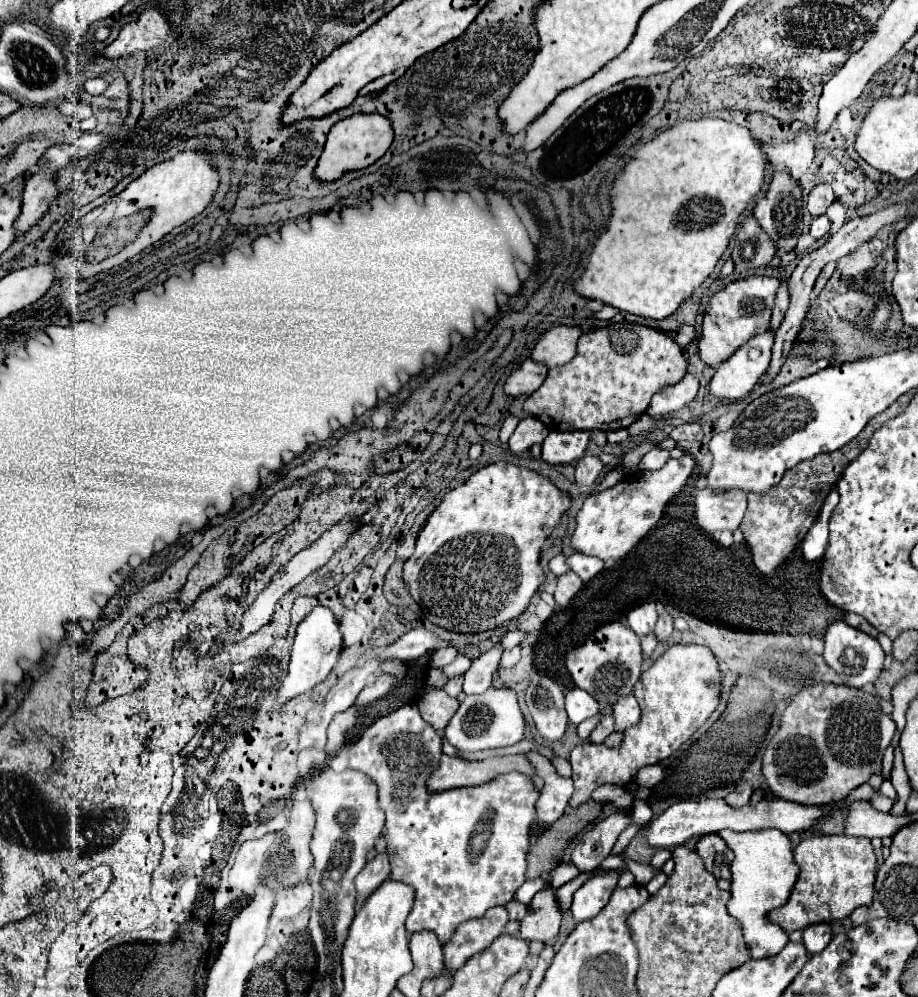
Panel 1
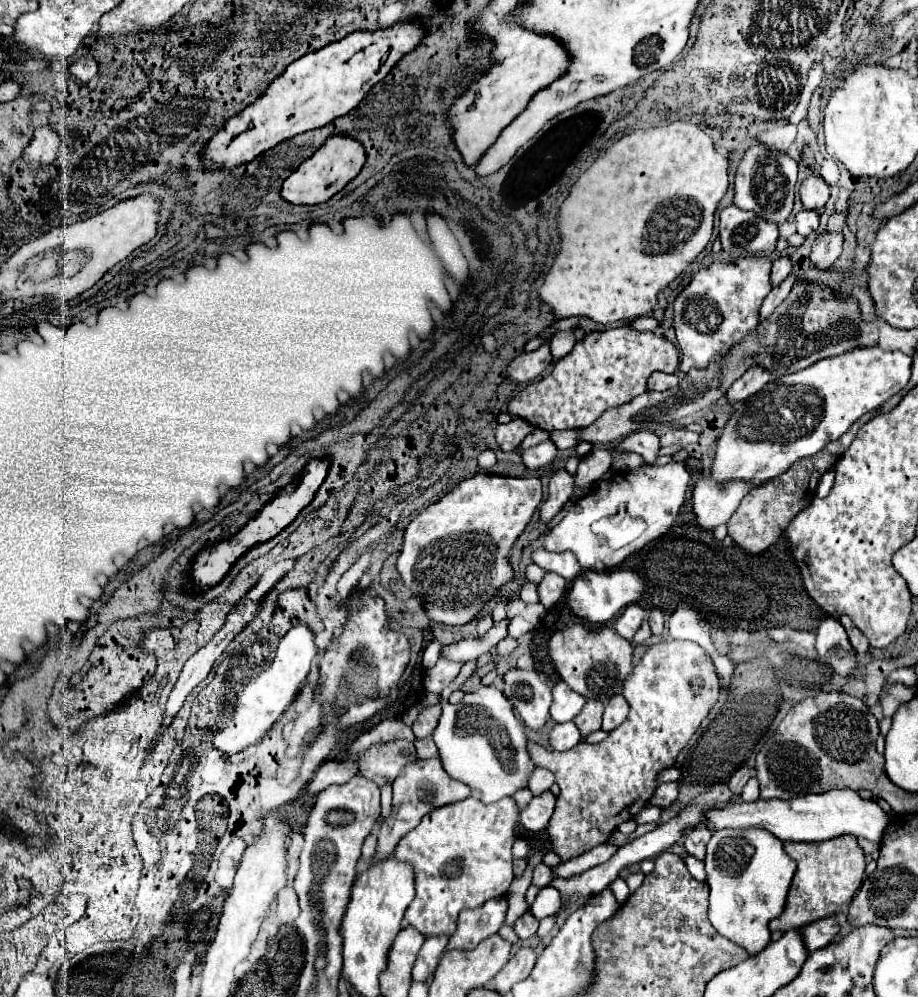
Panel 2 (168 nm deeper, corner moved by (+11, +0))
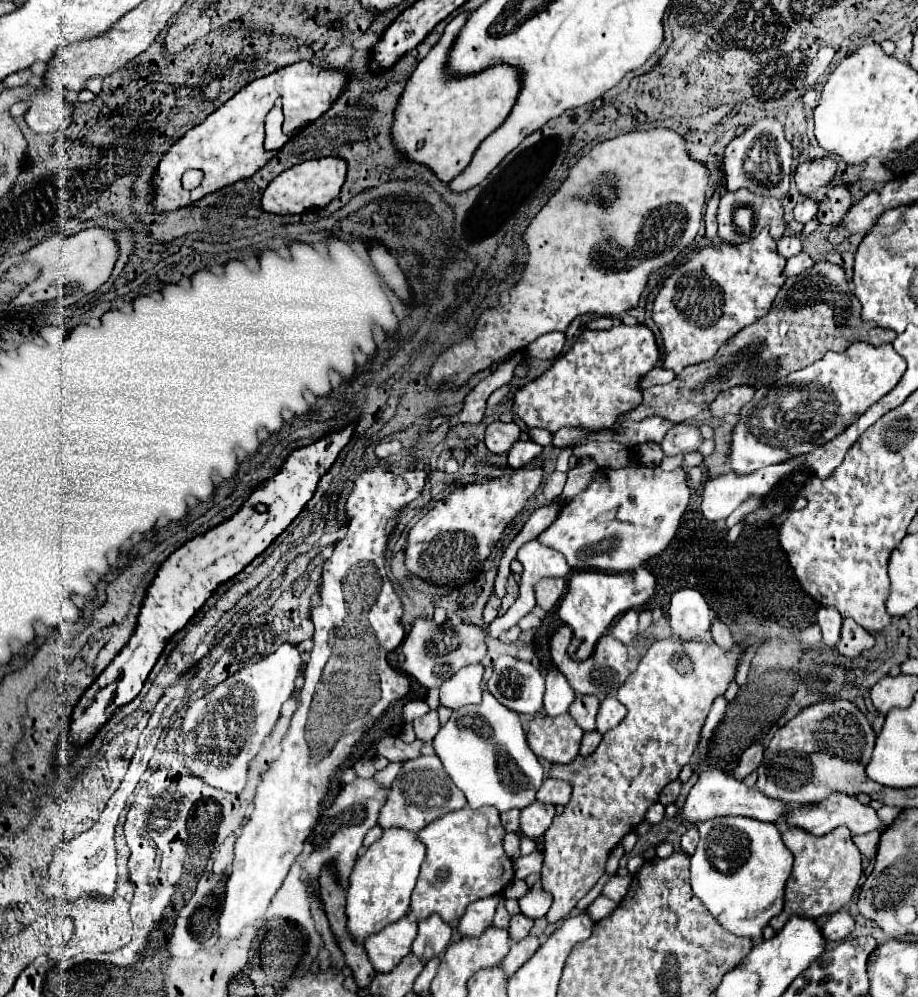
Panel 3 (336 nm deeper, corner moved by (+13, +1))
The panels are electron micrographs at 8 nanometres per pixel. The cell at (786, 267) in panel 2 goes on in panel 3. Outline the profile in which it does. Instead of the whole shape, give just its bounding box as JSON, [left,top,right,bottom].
[777,234,801,260]

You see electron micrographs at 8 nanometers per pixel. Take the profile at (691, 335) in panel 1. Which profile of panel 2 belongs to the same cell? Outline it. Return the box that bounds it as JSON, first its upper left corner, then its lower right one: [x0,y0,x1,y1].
[631,317,659,331]

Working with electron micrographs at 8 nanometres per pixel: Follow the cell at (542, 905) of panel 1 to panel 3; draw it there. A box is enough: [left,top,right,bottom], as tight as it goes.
[509,914,533,940]

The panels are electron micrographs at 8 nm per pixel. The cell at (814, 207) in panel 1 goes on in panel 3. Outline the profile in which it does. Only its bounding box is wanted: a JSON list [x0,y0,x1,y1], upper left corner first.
[795,156,837,198]

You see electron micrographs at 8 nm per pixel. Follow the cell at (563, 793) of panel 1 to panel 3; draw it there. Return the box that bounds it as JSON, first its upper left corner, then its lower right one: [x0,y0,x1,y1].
[521,800,556,838]

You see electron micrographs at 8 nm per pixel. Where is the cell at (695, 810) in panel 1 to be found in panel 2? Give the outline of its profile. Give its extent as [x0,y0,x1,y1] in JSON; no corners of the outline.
[705,789,891,841]

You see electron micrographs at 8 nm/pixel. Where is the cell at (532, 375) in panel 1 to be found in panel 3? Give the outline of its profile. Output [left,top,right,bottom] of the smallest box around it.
[525,332,565,360]

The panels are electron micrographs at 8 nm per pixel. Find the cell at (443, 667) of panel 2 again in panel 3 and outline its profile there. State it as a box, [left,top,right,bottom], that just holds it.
[401,618,487,688]

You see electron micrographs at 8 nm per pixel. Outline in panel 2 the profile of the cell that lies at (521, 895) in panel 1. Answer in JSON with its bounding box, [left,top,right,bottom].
[533,865,553,889]

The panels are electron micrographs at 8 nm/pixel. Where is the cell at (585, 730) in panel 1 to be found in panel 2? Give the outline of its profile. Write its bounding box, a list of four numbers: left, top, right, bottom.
[549,721,581,751]

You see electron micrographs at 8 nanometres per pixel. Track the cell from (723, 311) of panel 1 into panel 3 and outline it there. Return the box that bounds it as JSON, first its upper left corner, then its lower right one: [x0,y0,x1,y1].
[653,228,785,374]

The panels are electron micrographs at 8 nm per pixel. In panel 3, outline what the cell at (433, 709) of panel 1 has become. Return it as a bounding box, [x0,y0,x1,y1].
[413,710,439,742]

